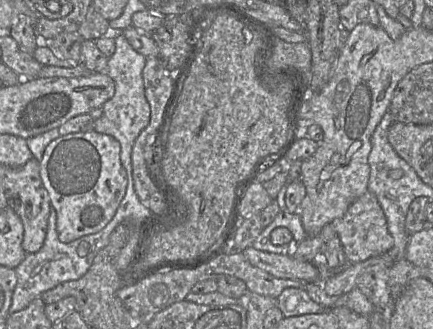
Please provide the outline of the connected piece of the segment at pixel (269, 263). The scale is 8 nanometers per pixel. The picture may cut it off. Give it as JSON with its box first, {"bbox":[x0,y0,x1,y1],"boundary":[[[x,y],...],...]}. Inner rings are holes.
{"bbox":[242,246,319,283],"boundary":[[[250,246],[242,251],[255,267],[283,279],[299,280],[304,283],[319,281],[319,269],[310,261],[302,261],[290,254],[275,254],[257,250]]]}

